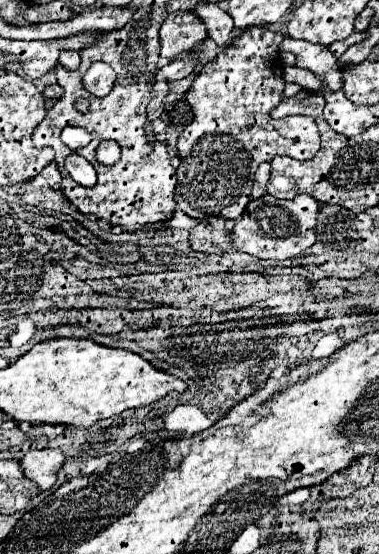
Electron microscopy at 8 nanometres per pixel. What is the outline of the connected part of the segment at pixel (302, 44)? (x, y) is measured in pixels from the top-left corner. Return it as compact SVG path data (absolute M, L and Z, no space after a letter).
M284 36L280 50L296 54L296 66L318 74L330 90L338 90L342 86L342 68L336 64L336 58L326 46Z

